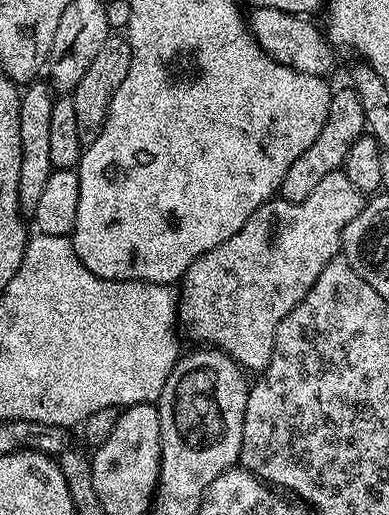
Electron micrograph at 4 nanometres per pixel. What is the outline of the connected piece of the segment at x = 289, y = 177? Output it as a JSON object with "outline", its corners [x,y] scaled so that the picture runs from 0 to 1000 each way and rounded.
{"outline":[[[902,171],[866,173],[853,184],[838,241],[828,241],[828,256],[817,256],[817,272],[807,272],[807,280],[797,280],[797,287],[787,287],[787,295],[776,295],[776,303],[766,303],[756,318],[746,318],[746,334],[735,334],[717,365],[717,383],[743,396],[787,388],[787,381],[797,381],[797,373],[807,373],[807,365],[817,365],[817,357],[828,357],[828,350],[838,350],[848,334],[882,324],[902,283],[938,260],[931,194],[920,194],[915,177]]]}

